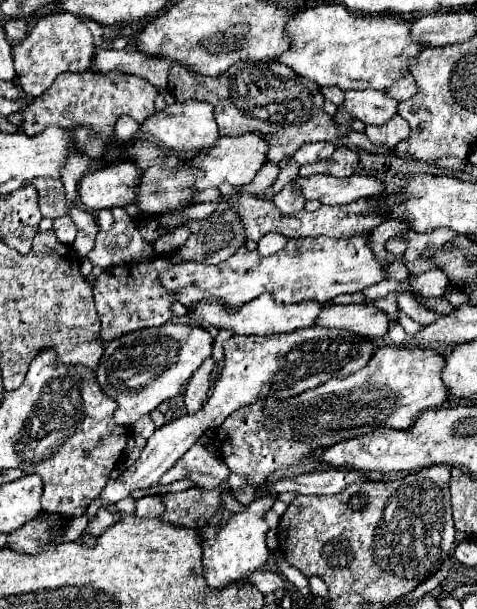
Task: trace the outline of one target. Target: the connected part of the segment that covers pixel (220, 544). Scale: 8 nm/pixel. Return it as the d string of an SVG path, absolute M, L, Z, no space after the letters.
M259 493L243 511L231 515L215 537L203 541L205 579L211 587L225 587L225 583L237 581L265 565L265 561L269 559L269 547L265 541L269 525L265 523L265 513L271 511L275 501L277 501L275 493L265 493L265 495Z

